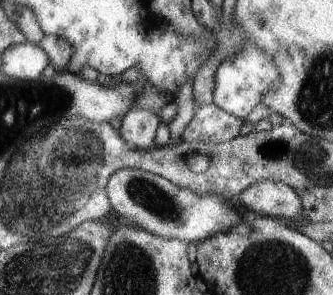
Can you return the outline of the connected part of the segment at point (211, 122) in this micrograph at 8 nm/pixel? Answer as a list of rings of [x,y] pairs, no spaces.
[[[214,103],[195,107],[194,116],[182,133],[182,141],[206,141],[223,143],[240,134],[244,120],[224,112]]]

